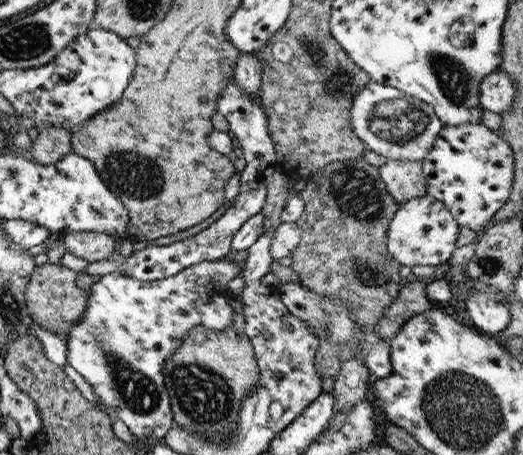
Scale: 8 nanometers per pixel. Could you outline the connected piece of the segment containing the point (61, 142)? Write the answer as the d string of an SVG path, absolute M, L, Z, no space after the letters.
M51 123L44 124L38 131L35 140L31 140L31 151L28 152L31 156L31 160L41 165L54 165L59 159L71 152L70 133L70 130L65 127L52 125Z

